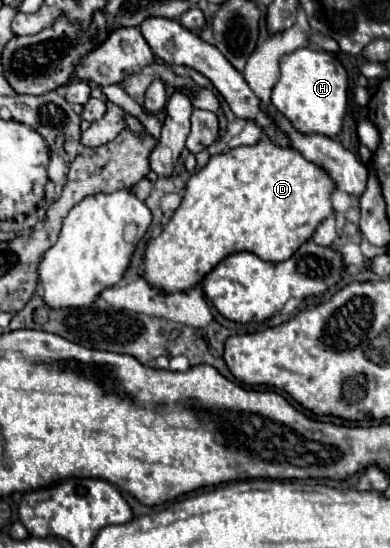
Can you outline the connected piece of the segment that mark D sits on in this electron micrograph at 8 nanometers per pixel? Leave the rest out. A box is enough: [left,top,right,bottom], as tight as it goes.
[145,137,337,293]

